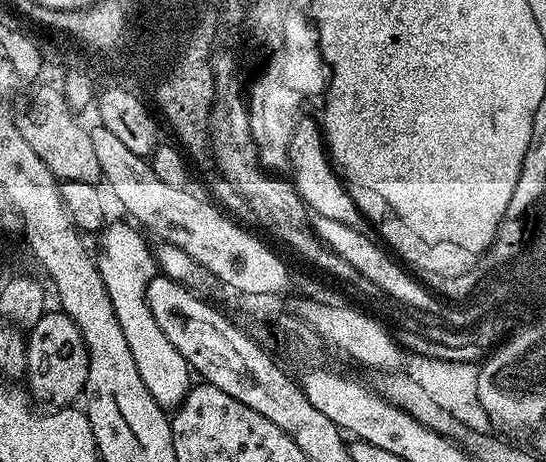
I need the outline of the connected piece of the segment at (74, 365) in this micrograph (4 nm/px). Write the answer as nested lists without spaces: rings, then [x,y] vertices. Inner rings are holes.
[[[61,310],[43,312],[40,322],[36,322],[26,336],[24,384],[29,395],[39,405],[64,408],[81,397],[87,378],[88,350],[76,322]]]

